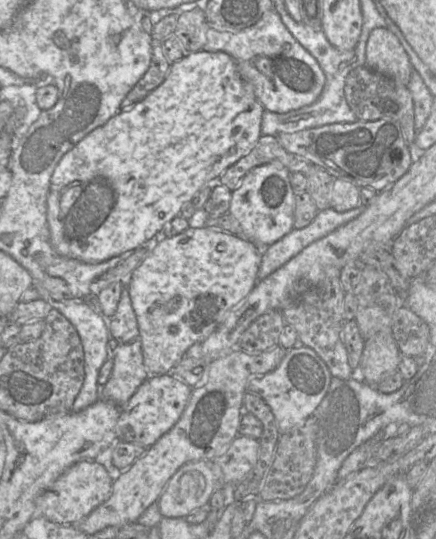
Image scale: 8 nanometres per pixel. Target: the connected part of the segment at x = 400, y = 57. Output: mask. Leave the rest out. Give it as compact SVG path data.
M386 27L371 32L366 44L366 66L405 87L414 71L403 45Z

